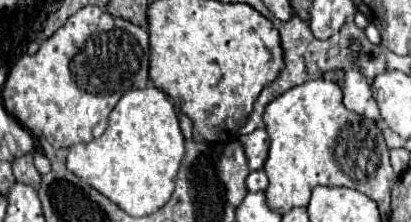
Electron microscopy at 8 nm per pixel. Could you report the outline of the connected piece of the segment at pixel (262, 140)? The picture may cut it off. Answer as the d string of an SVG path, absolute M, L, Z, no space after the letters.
M258 128L258 130L254 130L254 132L248 134L248 136L240 136L240 140L244 142L250 170L260 170L260 168L264 166L264 162L266 162L268 148L270 148L270 138L268 138L268 134L266 134L262 128Z

